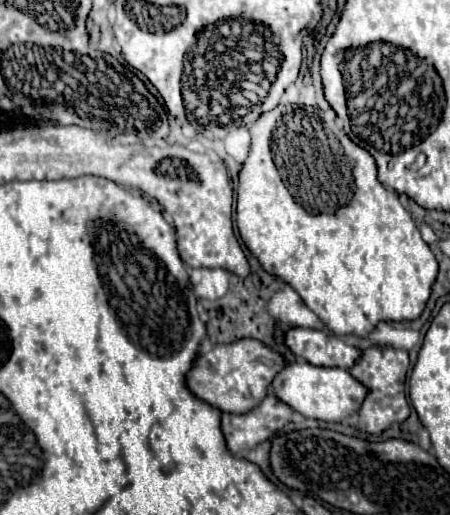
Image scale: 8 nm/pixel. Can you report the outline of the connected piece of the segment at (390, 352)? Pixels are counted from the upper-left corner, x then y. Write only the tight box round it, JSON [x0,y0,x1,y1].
[350,347,410,435]

